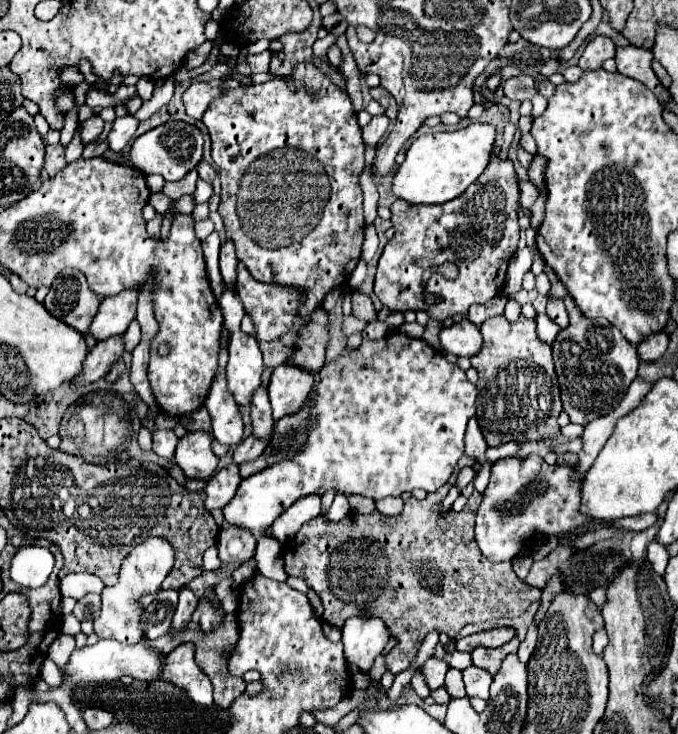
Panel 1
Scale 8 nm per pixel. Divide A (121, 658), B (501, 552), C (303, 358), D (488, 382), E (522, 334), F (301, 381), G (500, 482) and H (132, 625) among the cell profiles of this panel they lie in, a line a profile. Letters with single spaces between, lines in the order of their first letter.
A
B G
C
D E
F
H

